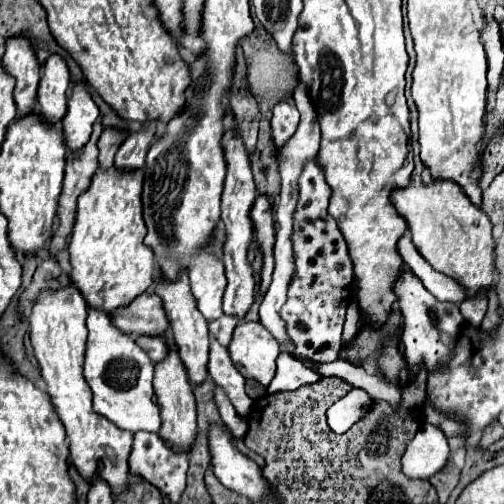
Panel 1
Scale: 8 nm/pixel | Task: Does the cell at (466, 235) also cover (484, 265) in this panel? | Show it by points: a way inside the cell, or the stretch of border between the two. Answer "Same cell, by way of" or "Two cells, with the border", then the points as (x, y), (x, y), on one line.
Same cell, by way of (464, 259)

